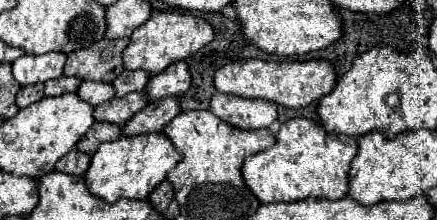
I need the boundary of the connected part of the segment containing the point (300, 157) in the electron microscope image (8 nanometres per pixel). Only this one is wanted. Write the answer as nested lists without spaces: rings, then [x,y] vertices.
[[[290,119],[276,133],[276,143],[244,161],[244,183],[260,203],[316,199],[342,199],[348,191],[348,167],[358,147],[356,139],[338,133],[326,133],[322,125],[310,119]]]

